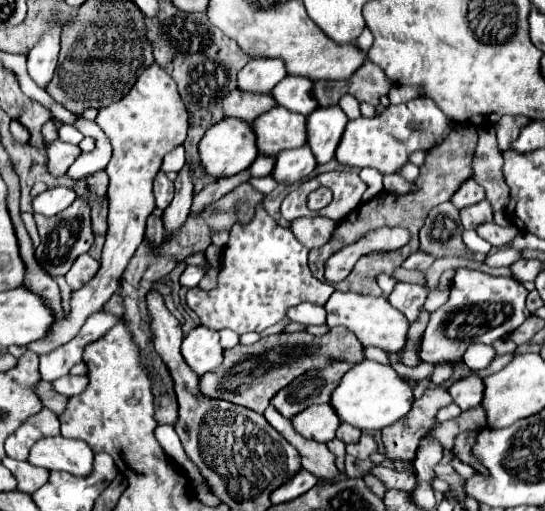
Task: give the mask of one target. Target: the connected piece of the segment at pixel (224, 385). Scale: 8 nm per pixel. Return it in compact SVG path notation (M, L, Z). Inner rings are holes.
M336 327L336 331L328 331L320 337L306 331L282 333L262 337L254 345L236 345L232 349L226 349L224 363L200 377L198 391L210 399L224 399L248 407L256 413L264 413L264 409L270 405L270 399L302 373L314 367L328 367L334 361L348 361L352 365L358 365L364 359L364 347L358 343L356 335L352 331L346 331L344 327Z

